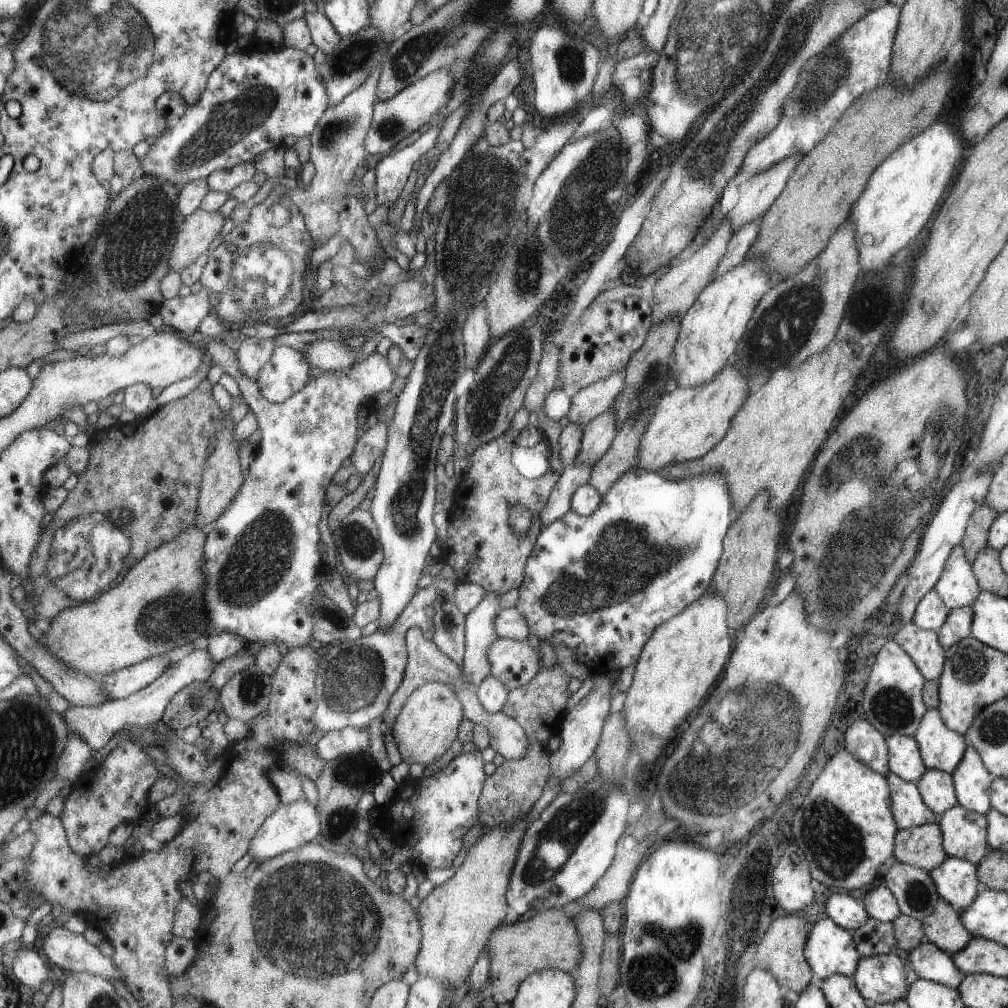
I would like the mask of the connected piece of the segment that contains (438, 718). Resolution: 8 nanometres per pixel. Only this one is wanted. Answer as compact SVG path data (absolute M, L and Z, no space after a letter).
M426 680L408 696L396 722L392 725L391 736L406 764L424 764L426 767L434 760L439 760L456 740L458 726L464 720L464 708L456 697L450 684Z

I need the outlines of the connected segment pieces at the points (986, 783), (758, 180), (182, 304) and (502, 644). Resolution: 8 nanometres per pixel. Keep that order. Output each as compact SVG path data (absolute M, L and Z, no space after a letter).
M968 744L961 764L957 766L957 770L954 770L954 786L957 787L960 806L964 806L966 810L974 810L976 814L990 812L990 794L992 793L992 780L994 779L995 776L990 774L981 754L978 754L978 750Z
M792 154L782 162L770 166L764 172L758 172L739 184L739 198L732 210L727 214L732 222L734 232L738 232L744 224L761 218L770 205L780 196L792 170L800 162L800 154Z
M203 288L195 295L190 294L186 297L178 295L166 299L158 311L164 324L183 336L187 336L191 341L198 342L196 337L198 324L204 316L213 312L212 306L208 304L208 296L212 291L212 289Z
M497 638L488 648L488 662L490 674L509 691L528 684L542 664L528 639L518 642L505 638Z

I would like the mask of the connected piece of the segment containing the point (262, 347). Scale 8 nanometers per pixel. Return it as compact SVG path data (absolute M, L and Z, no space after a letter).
M246 337L238 348L238 366L240 370L257 382L258 373L261 372L262 366L270 360L276 348L274 339Z

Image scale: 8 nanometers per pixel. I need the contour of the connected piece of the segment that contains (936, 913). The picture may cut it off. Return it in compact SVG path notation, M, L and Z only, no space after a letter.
M941 897L936 909L932 910L922 923L925 940L941 947L951 956L964 950L974 937L966 930L960 912Z

